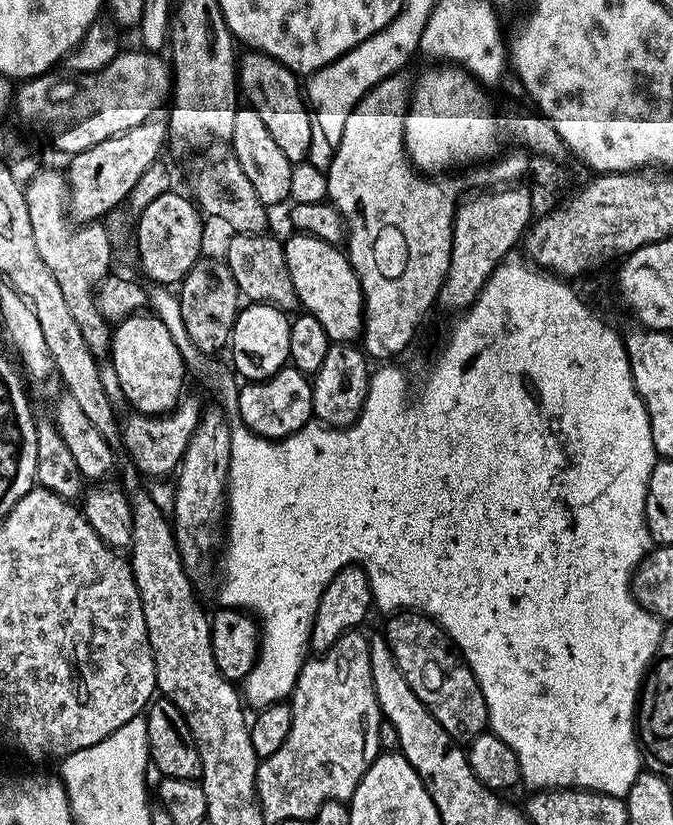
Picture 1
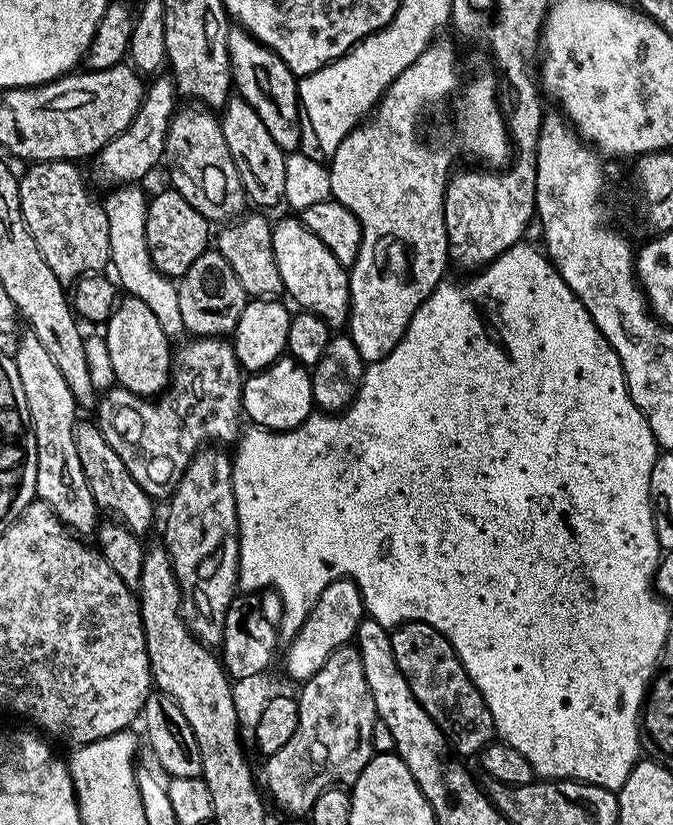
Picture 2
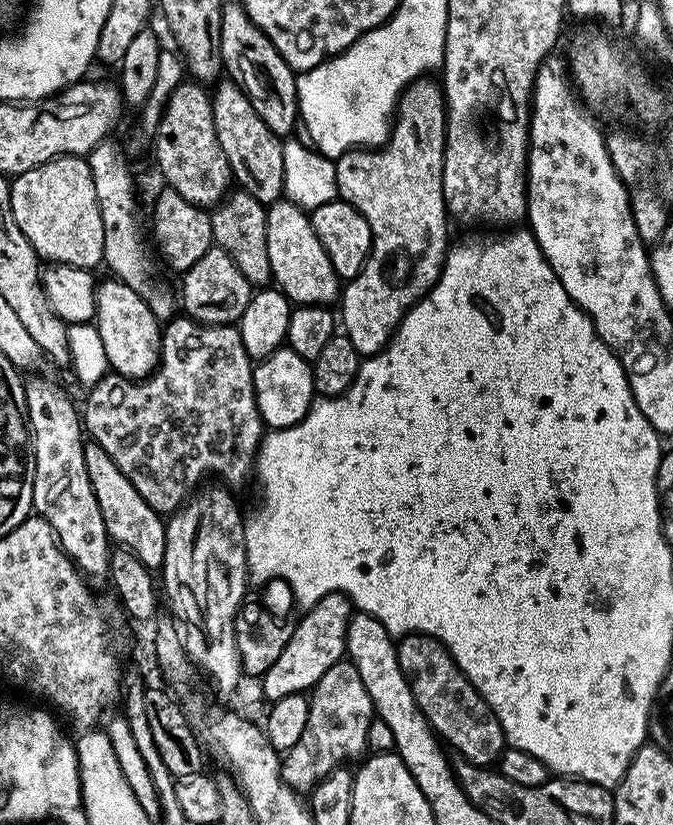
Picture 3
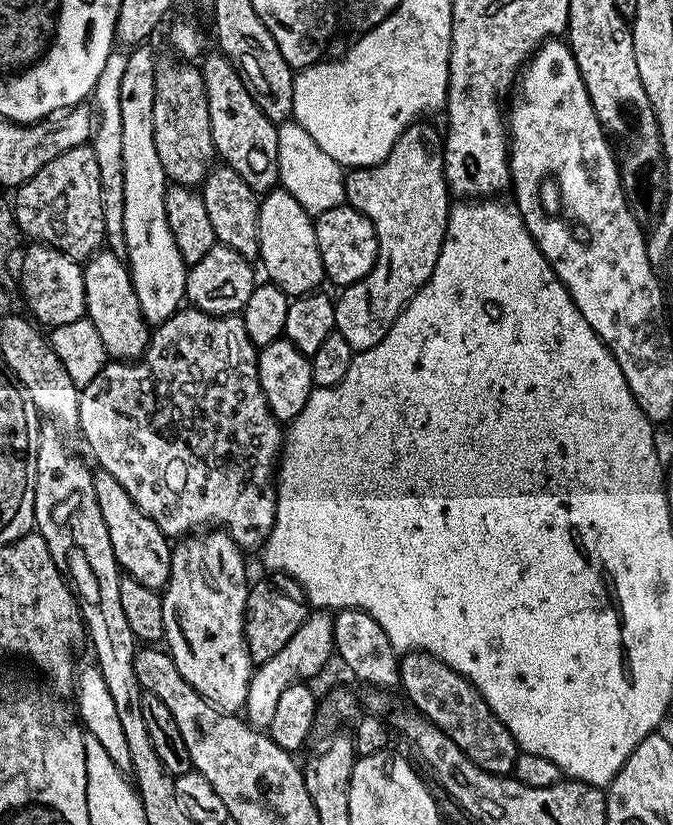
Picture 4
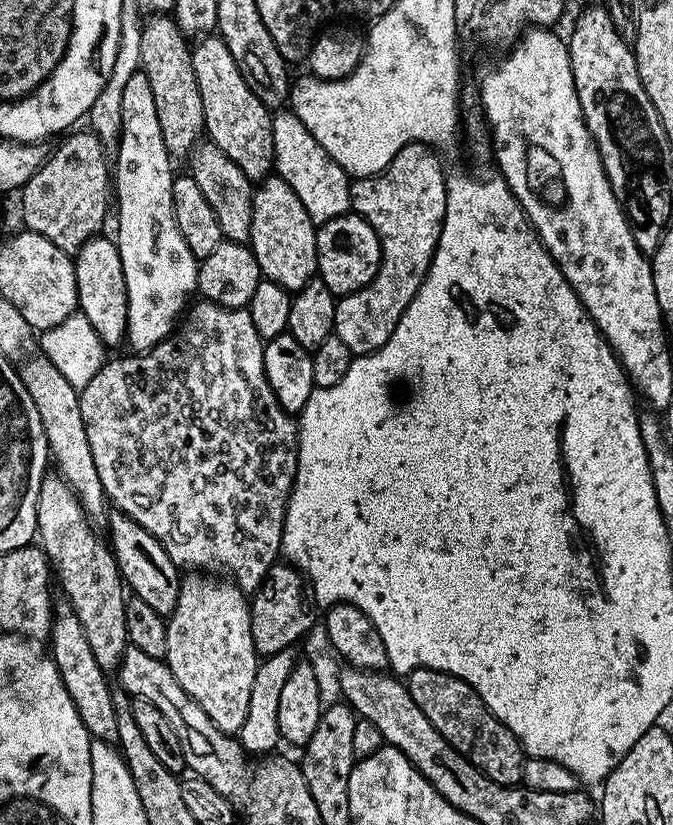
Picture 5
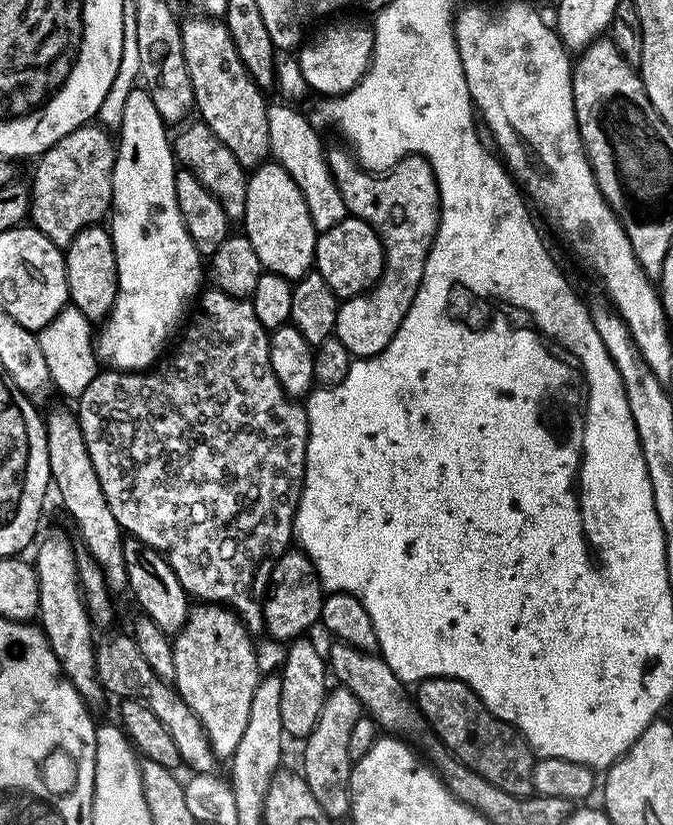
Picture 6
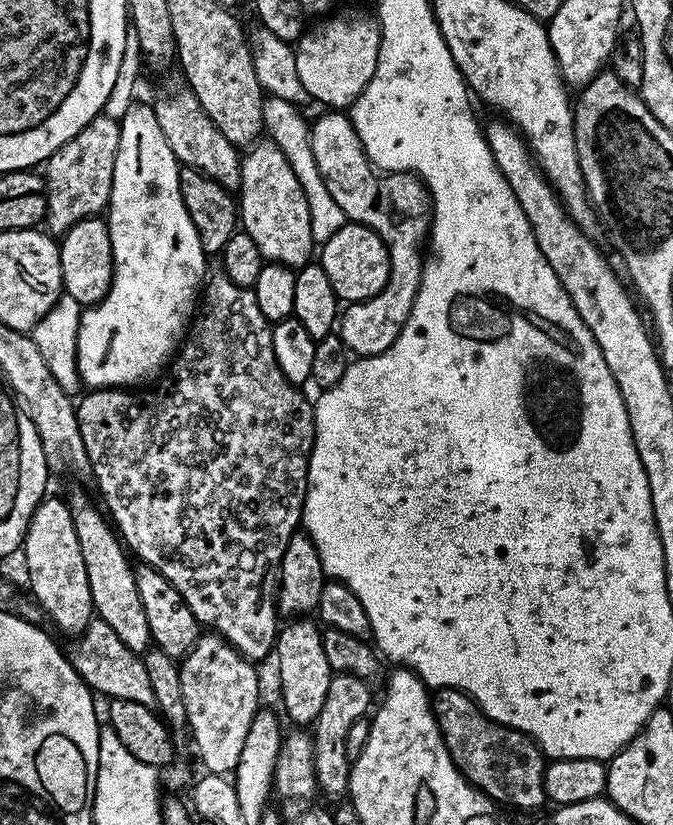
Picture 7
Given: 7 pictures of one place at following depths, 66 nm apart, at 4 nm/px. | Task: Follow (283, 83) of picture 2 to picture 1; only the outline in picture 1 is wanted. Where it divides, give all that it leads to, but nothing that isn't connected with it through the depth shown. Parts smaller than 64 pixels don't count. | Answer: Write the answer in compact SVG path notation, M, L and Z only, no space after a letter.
M255 50L247 53L249 56L239 61L238 88L247 103L258 115L262 122L266 122L266 130L274 138L274 143L286 154L286 158L293 162L304 162L309 159L308 151L314 140L314 120L310 115L309 105L302 95L302 84L298 81L297 73L292 72L284 64L279 64L272 56Z

